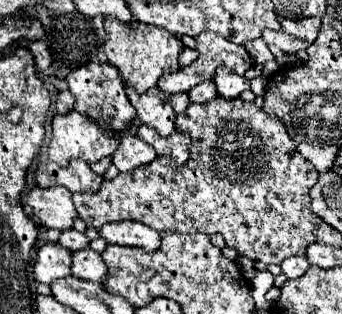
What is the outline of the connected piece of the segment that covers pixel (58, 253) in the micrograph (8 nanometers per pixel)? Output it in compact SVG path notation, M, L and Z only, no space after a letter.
M47 242L37 252L33 272L35 280L43 284L51 284L55 278L67 278L67 274L71 274L71 250L55 242Z

